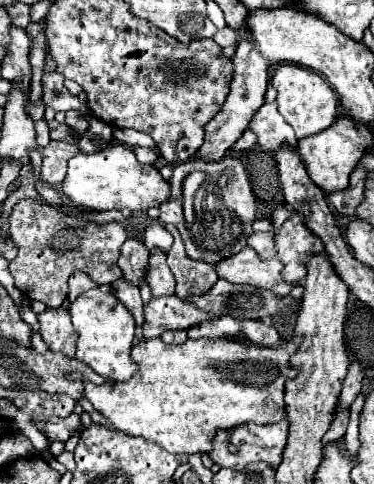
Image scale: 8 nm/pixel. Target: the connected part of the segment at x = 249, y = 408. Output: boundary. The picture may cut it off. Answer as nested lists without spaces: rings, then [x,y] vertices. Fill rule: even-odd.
[[[294,336],[278,348],[264,348],[222,338],[196,338],[182,346],[164,344],[160,338],[142,340],[132,348],[132,360],[140,366],[140,372],[132,380],[102,386],[86,382],[84,394],[92,406],[124,434],[158,442],[170,454],[206,454],[212,450],[212,440],[218,430],[232,432],[250,422],[276,424],[284,420],[284,382],[298,374],[298,370],[290,366],[290,356],[298,350],[300,342],[302,338]]]

